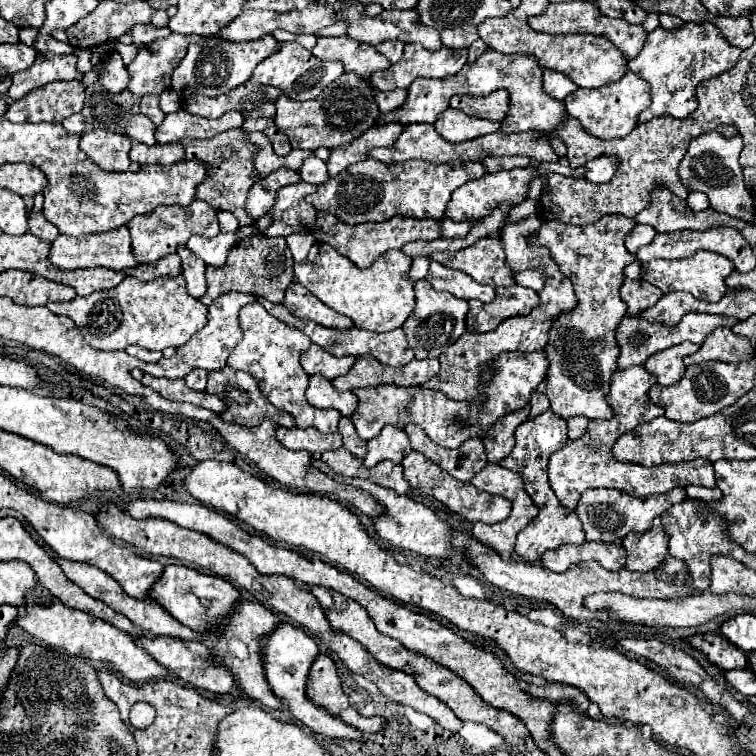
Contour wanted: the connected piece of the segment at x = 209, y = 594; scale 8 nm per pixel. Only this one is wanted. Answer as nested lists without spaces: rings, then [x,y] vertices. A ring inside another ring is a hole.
[[[164,566],[162,576],[148,590],[148,598],[160,604],[166,612],[170,612],[184,626],[204,634],[204,628],[208,628],[208,624],[212,624],[214,628],[216,624],[222,624],[222,620],[232,612],[234,604],[240,602],[240,592],[232,584],[216,576],[200,574],[186,566]]]

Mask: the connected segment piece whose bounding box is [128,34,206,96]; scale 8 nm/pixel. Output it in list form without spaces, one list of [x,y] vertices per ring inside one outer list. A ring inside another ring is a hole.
[[[170,34],[168,38],[154,40],[152,44],[140,48],[134,62],[128,66],[130,84],[128,90],[134,96],[162,94],[170,88],[172,70],[180,64],[190,44],[206,40],[204,36],[184,36]]]

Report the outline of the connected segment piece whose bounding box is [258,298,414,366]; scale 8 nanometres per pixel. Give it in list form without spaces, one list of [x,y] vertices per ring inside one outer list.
[[[258,298],[258,302],[266,308],[266,312],[270,316],[278,318],[286,326],[302,330],[314,344],[318,344],[320,348],[324,348],[332,356],[366,356],[368,354],[368,356],[374,356],[376,360],[380,360],[382,364],[388,364],[388,366],[406,366],[414,358],[414,350],[408,346],[408,340],[406,340],[406,334],[402,332],[402,328],[396,328],[396,330],[386,332],[386,334],[376,334],[376,332],[368,332],[368,330],[360,330],[360,328],[350,328],[350,330],[320,328],[320,324],[296,320],[290,312],[286,312],[286,308],[282,304],[274,304],[274,302],[266,300],[266,298]]]

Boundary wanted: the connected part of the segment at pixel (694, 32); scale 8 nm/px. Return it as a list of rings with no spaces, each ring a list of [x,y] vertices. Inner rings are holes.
[[[688,22],[674,30],[656,28],[650,32],[640,54],[628,60],[628,68],[652,86],[652,104],[638,116],[638,122],[648,122],[654,116],[688,118],[698,106],[696,86],[730,70],[738,62],[740,52],[740,48],[732,48],[720,30],[708,22]]]

